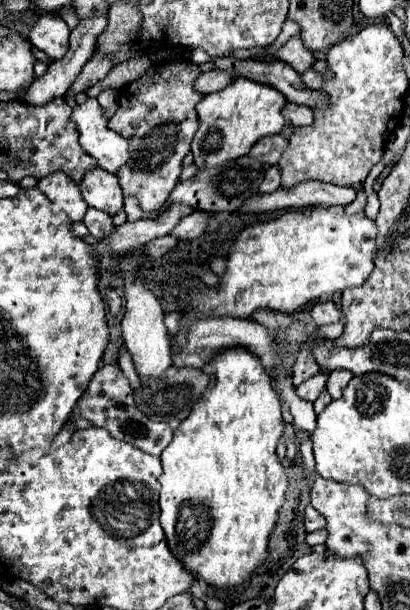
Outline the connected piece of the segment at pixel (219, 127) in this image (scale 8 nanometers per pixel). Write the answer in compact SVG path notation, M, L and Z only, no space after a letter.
M235 78L227 88L203 96L203 100L197 104L199 130L191 142L195 164L199 168L211 168L227 160L241 158L259 138L279 134L285 124L285 104L287 100L279 90L247 78Z

